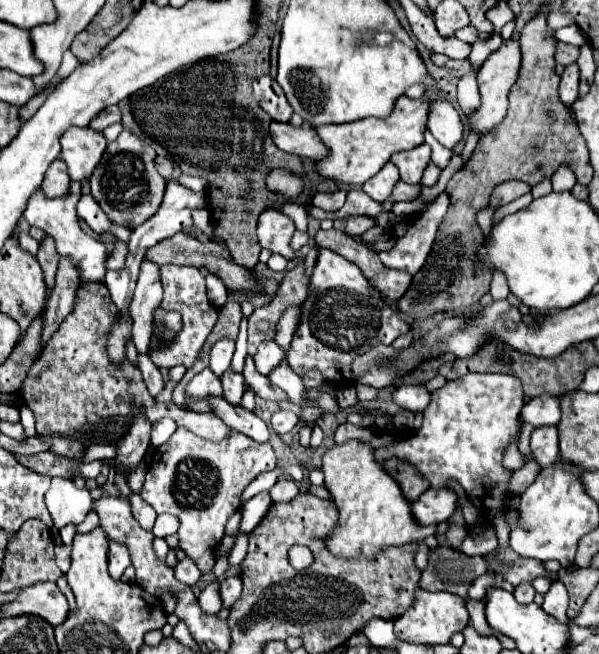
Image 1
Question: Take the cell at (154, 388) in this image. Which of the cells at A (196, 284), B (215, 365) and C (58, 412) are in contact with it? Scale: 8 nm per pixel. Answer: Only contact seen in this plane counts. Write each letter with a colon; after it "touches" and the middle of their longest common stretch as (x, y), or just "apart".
A: touches (152, 361)
B: apart
C: touches (144, 382)

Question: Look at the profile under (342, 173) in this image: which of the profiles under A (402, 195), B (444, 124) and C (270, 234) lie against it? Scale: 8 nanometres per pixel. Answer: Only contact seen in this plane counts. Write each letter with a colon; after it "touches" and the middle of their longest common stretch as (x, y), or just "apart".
A: apart
B: touches (430, 109)
C: apart

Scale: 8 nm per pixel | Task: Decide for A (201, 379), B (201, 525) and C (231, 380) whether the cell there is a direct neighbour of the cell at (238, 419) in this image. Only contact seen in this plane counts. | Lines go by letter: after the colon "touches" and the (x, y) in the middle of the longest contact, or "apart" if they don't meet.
A: touches (214, 395)
B: touches (249, 436)
C: touches (230, 402)

